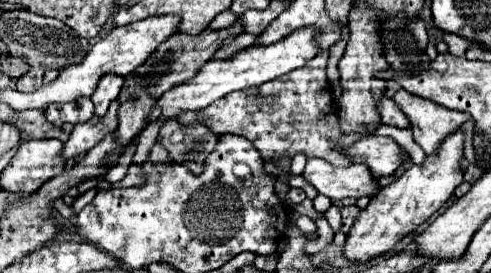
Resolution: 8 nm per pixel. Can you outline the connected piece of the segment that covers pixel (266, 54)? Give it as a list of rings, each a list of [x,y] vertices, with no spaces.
[[[304,27],[294,31],[290,37],[266,45],[266,47],[248,47],[242,53],[236,53],[232,59],[222,59],[222,61],[214,61],[210,59],[194,79],[190,79],[188,83],[176,85],[170,91],[166,91],[166,95],[162,95],[156,103],[156,109],[150,115],[150,121],[164,115],[168,119],[174,119],[176,113],[180,111],[190,111],[190,109],[204,109],[210,103],[214,103],[220,97],[226,97],[232,91],[240,91],[246,87],[254,87],[272,79],[282,77],[288,71],[294,71],[302,65],[306,65],[314,55],[318,53],[318,45],[314,41],[314,29],[312,27]]]

